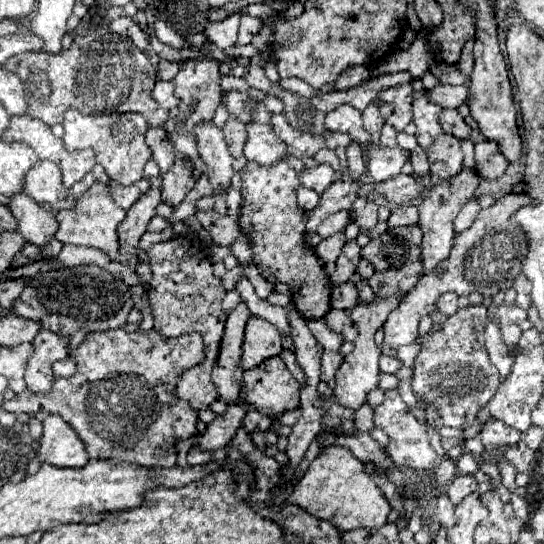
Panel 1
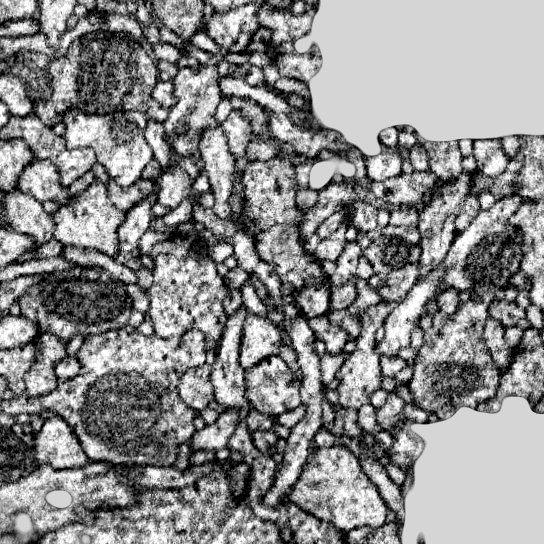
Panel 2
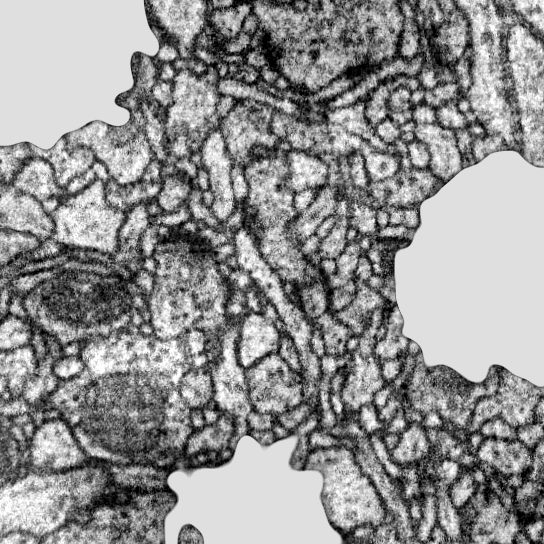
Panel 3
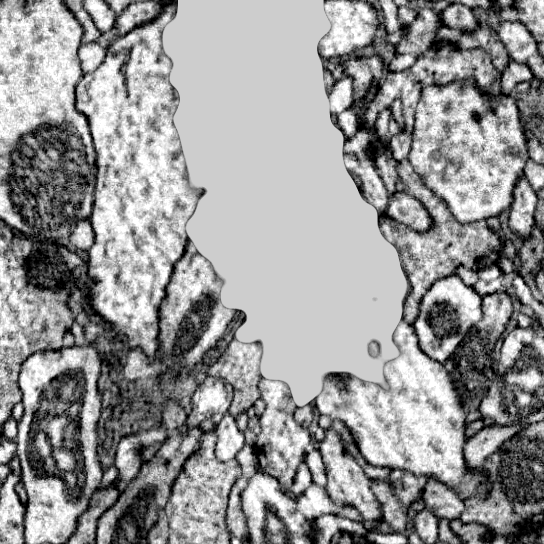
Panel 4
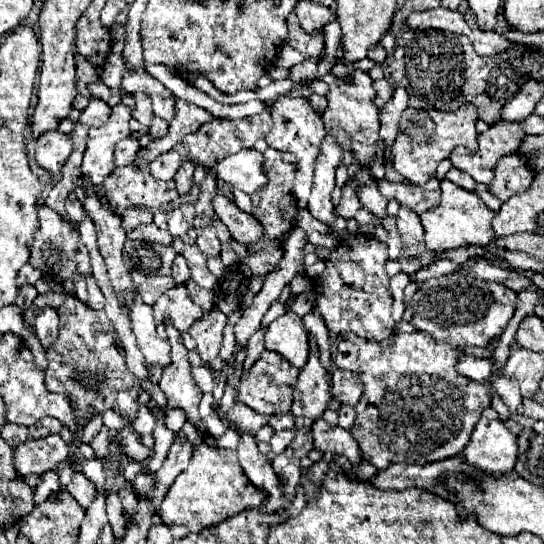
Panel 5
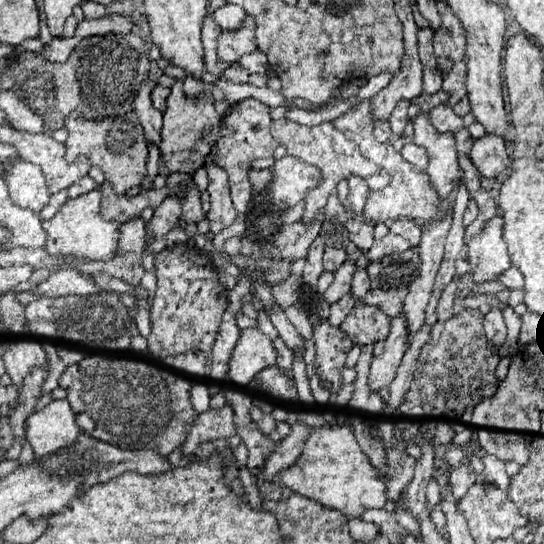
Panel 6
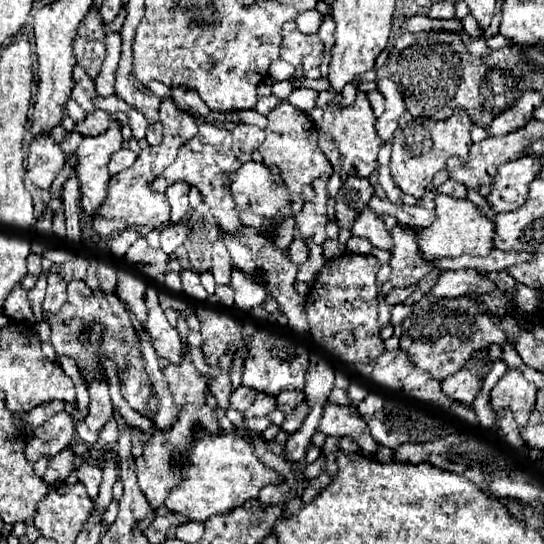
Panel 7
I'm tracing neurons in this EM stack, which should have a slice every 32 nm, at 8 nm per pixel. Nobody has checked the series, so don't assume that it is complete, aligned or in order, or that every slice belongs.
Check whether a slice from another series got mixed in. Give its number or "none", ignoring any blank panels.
4

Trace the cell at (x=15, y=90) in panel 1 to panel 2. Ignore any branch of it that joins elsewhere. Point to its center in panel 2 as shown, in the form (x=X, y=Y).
(x=6, y=88)

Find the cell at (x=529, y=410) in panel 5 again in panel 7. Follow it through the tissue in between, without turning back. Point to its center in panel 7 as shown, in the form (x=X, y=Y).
(x=537, y=436)

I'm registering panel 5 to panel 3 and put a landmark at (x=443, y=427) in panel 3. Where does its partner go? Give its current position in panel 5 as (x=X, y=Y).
(x=100, y=427)

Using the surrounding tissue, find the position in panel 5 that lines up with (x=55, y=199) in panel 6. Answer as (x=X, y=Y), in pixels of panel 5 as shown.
(x=486, y=188)

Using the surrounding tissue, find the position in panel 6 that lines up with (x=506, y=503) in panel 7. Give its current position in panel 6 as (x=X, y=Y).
(x=51, y=514)

